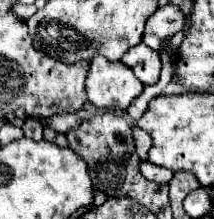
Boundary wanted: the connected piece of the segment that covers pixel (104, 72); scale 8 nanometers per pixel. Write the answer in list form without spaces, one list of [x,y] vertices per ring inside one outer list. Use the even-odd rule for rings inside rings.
[[[98,55],[90,61],[86,77],[88,101],[100,109],[122,109],[126,111],[132,101],[144,91],[142,81],[120,61],[108,61]]]

